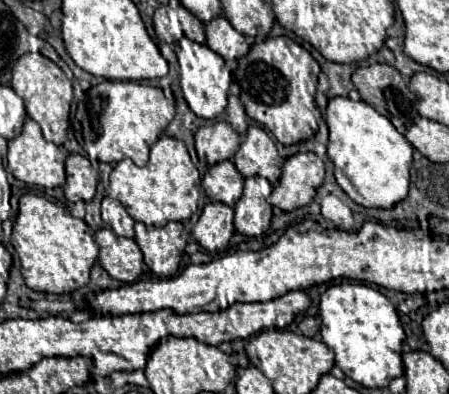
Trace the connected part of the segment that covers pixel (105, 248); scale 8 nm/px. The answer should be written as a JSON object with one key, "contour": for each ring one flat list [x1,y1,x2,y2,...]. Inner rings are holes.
{"contour":[[101,228,95,234,101,248,99,262,105,272,119,282,133,282,141,274,143,254,133,238,121,238,109,228]]}

